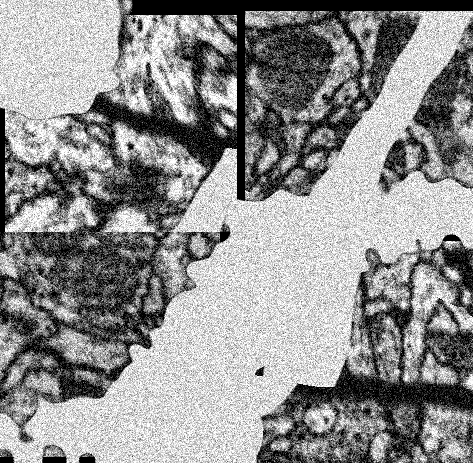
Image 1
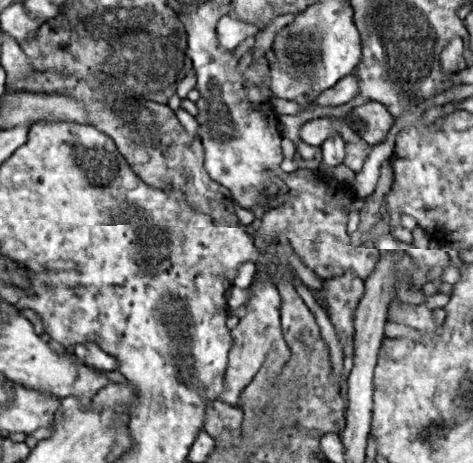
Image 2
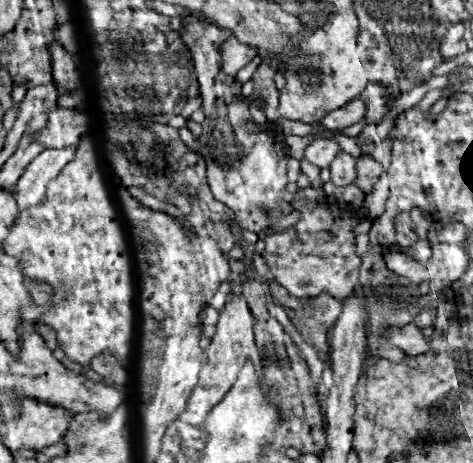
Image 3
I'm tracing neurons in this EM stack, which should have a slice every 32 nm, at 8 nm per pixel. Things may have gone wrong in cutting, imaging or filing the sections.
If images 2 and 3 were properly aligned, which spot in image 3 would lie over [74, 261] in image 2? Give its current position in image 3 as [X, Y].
[91, 277]

